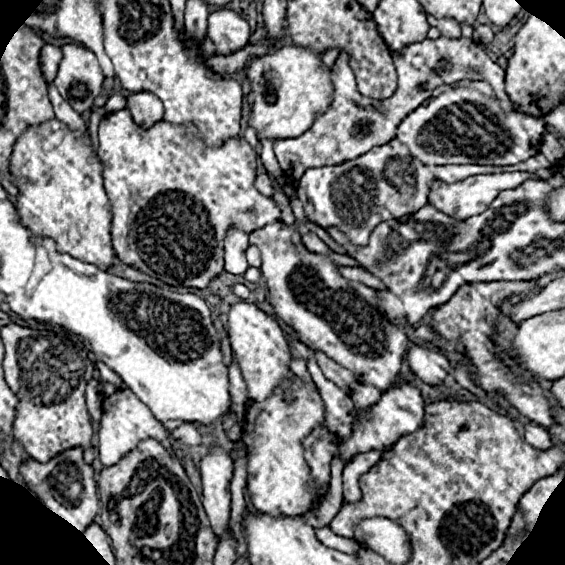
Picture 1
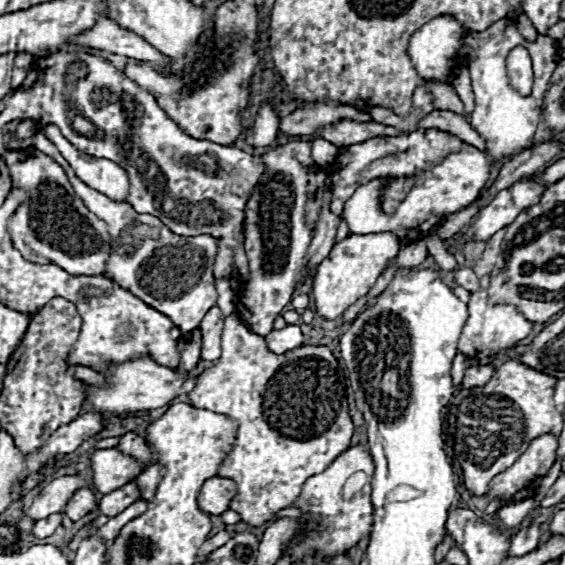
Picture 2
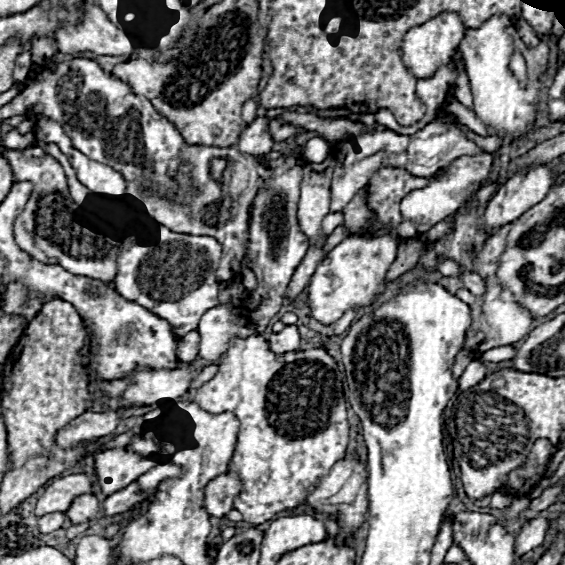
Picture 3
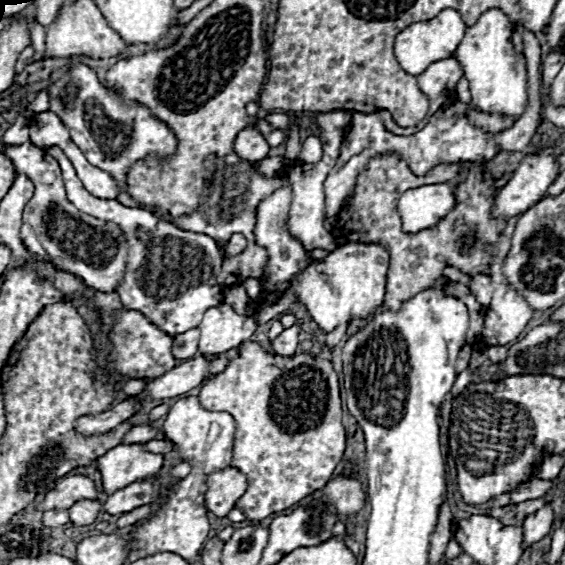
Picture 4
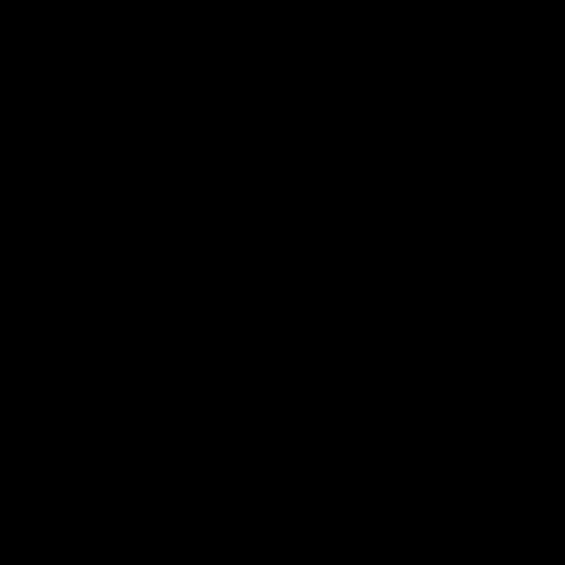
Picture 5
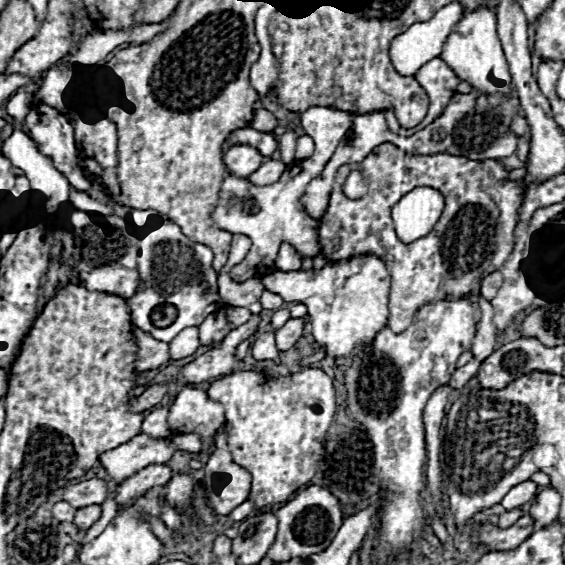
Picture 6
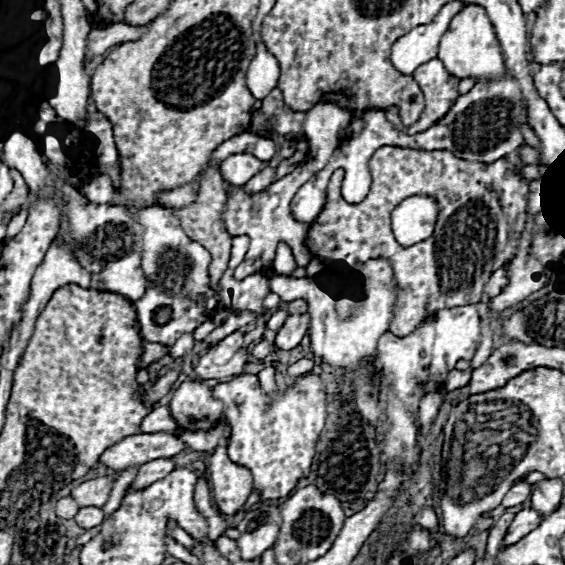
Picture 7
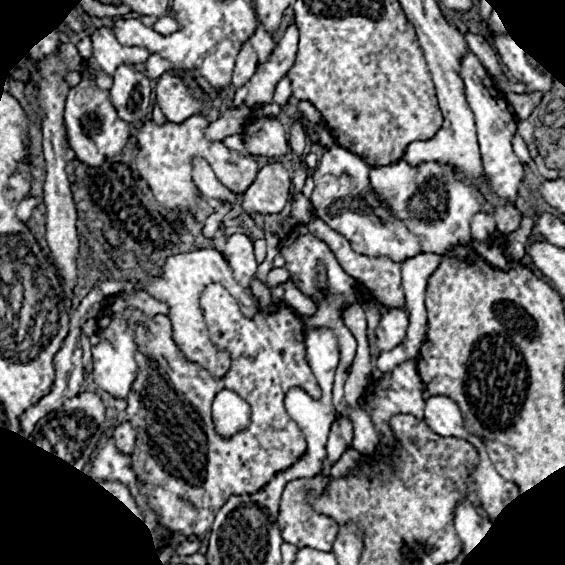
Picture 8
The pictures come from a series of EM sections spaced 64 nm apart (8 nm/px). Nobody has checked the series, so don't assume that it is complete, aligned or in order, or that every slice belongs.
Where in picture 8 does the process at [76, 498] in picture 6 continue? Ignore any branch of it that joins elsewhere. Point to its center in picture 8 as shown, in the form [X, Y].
[269, 6]

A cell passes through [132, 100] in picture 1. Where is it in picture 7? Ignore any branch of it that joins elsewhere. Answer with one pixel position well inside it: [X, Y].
[233, 484]

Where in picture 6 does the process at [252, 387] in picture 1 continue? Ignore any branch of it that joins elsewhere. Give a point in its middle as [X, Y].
[349, 302]

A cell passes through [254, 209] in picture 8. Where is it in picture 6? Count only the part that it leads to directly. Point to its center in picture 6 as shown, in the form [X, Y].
[221, 361]

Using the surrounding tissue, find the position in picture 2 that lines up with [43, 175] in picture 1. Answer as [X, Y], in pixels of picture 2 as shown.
[328, 541]

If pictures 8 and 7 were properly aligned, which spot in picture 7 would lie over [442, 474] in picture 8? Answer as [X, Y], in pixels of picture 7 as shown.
[300, 34]

